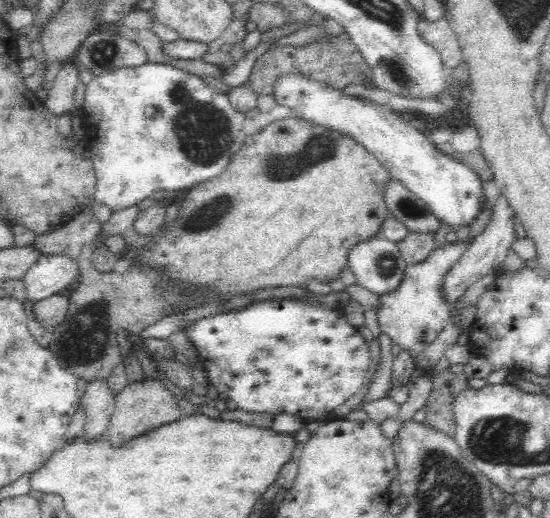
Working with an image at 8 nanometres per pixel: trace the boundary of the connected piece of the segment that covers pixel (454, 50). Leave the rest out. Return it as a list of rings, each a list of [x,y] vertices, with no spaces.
[[[421,17],[416,30],[428,46],[436,49],[436,54],[440,55],[442,60],[442,66],[447,70],[450,71],[462,62],[462,52],[456,34],[444,17],[433,22]]]

